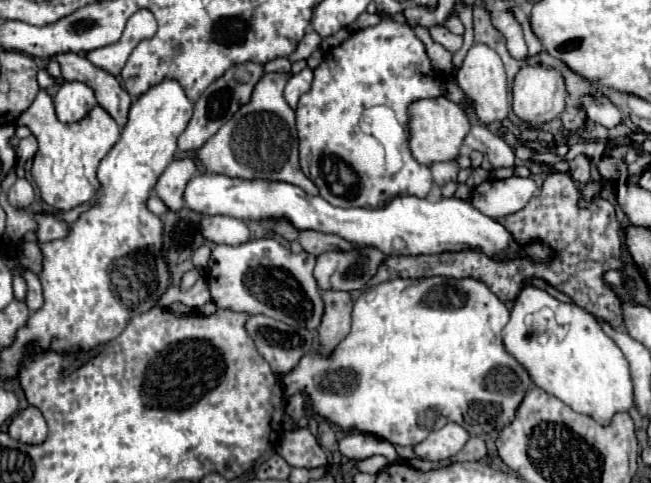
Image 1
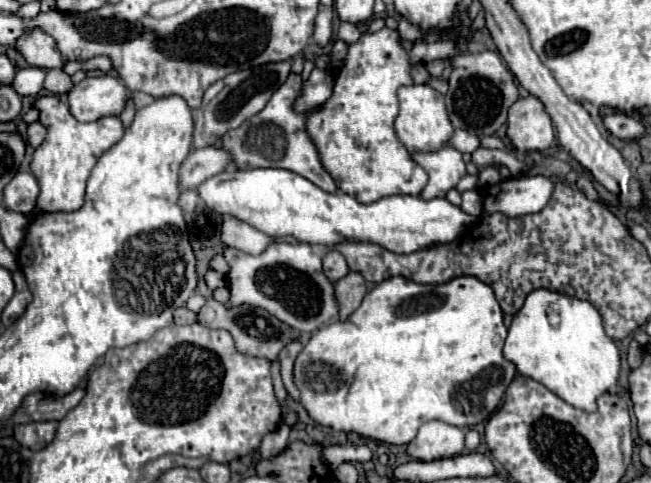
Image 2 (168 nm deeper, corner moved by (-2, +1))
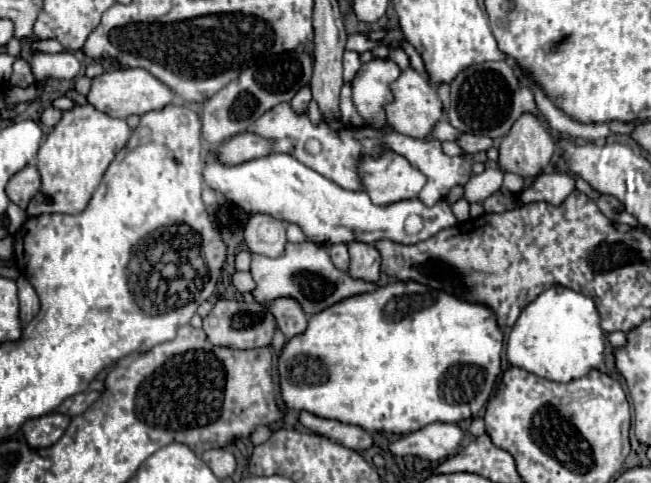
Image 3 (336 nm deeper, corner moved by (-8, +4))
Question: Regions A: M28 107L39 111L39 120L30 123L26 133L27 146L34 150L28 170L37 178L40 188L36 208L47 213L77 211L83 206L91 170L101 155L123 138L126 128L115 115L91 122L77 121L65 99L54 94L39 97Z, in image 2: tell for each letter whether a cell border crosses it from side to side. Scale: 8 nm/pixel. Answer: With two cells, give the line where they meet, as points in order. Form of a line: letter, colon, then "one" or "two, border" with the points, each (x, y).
A: two, border (39, 120), (38, 122), (45, 130), (44, 139), (33, 149)

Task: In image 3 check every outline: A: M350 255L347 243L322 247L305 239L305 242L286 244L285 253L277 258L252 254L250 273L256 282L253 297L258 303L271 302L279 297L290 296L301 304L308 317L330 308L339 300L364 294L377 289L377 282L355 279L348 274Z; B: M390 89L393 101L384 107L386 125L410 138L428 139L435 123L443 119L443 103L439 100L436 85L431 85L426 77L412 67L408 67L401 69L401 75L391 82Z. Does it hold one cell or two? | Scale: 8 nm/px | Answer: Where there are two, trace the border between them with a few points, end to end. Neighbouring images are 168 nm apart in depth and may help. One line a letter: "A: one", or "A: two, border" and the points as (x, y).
A: two, border (327, 248), (327, 253), (332, 262), (340, 269), (347, 271)
B: one

